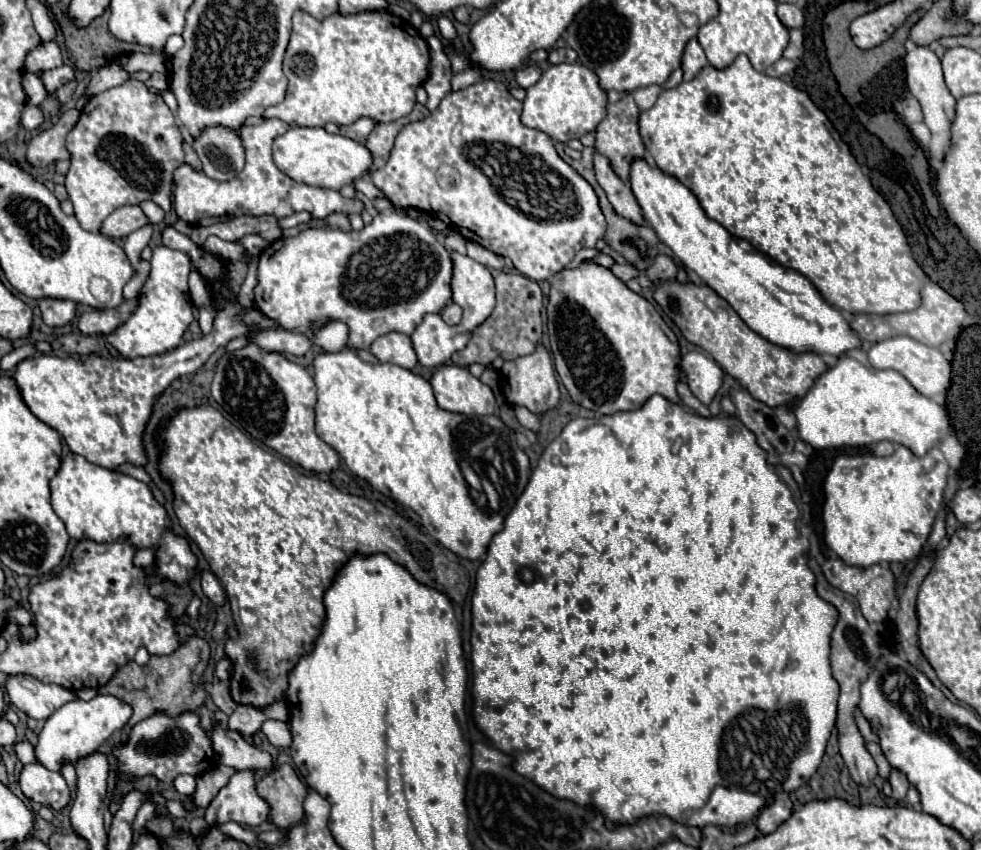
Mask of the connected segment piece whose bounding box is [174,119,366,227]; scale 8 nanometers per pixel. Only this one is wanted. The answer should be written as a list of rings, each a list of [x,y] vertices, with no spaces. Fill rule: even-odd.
[[[266,119],[262,125],[242,127],[240,139],[246,149],[246,167],[232,181],[214,181],[206,177],[202,171],[194,171],[190,165],[182,165],[174,173],[174,209],[178,217],[190,225],[206,227],[214,223],[222,223],[234,217],[250,215],[272,215],[272,217],[290,217],[292,213],[308,211],[312,219],[326,219],[332,213],[352,215],[362,213],[366,207],[360,199],[346,199],[338,191],[308,187],[286,177],[272,159],[272,143],[276,137],[284,135],[290,129],[288,123],[280,119]]]

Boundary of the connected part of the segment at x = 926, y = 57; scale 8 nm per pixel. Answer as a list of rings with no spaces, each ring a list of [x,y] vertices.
[[[908,45],[906,53],[906,83],[910,93],[918,99],[922,113],[924,113],[924,123],[928,125],[932,139],[930,139],[930,153],[938,159],[944,161],[946,153],[950,151],[950,125],[956,117],[956,99],[950,95],[944,77],[942,77],[942,67],[940,59],[930,51],[928,47],[918,47],[918,45]]]

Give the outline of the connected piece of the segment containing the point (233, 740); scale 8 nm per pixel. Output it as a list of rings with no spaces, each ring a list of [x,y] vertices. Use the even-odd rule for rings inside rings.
[[[214,729],[210,739],[212,739],[214,753],[218,755],[218,761],[228,767],[234,767],[238,771],[244,771],[244,769],[272,771],[274,769],[274,761],[270,753],[246,743],[240,733]]]

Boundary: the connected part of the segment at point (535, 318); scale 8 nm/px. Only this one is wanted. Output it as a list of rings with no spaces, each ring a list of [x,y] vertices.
[[[498,273],[496,275],[496,307],[492,315],[478,325],[468,345],[462,351],[456,351],[452,355],[452,363],[460,367],[468,367],[472,363],[488,365],[496,357],[502,357],[504,361],[512,361],[524,355],[530,355],[542,337],[542,291],[536,281],[520,275],[520,273]]]

